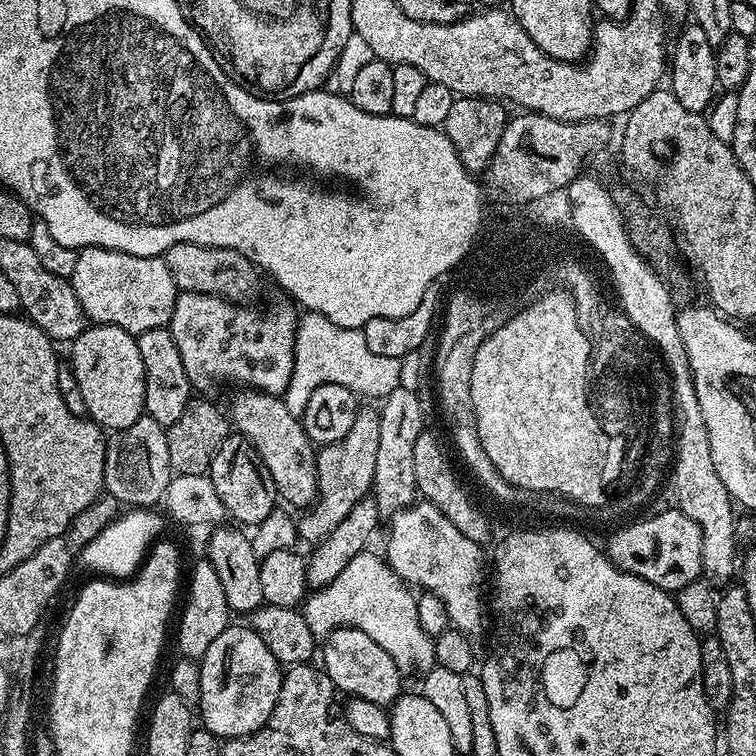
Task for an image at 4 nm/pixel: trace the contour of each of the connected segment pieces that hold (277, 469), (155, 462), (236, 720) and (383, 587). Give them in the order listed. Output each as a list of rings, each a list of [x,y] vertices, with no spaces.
[[[255,390],[237,392],[240,393],[233,398],[230,411],[231,427],[250,441],[254,450],[258,450],[262,462],[266,462],[266,470],[270,470],[270,478],[274,478],[277,497],[293,509],[307,509],[317,497],[317,449],[306,434],[301,417],[290,414],[280,396]]]
[[[145,414],[133,426],[119,429],[109,437],[104,467],[107,495],[115,498],[122,506],[133,509],[149,509],[165,499],[174,475],[170,467],[166,433],[167,429]]]
[[[229,626],[226,630],[222,630],[222,634],[214,638],[210,650],[206,650],[206,654],[198,663],[202,678],[198,716],[199,719],[200,716],[204,719],[201,720],[203,727],[209,732],[224,740],[233,740],[239,736],[252,736],[268,721],[274,710],[274,702],[278,702],[282,666],[274,658],[274,654],[270,654],[266,642],[258,638],[258,634],[251,626],[244,626],[244,628]]]
[[[368,550],[360,552],[334,582],[315,589],[305,599],[302,611],[306,626],[310,626],[310,634],[318,638],[329,636],[335,628],[357,628],[374,638],[374,642],[394,658],[394,666],[398,666],[401,674],[429,672],[437,667],[435,639],[429,638],[418,622],[416,596],[408,593],[411,592],[409,585],[392,573],[381,555],[371,556],[370,553]]]

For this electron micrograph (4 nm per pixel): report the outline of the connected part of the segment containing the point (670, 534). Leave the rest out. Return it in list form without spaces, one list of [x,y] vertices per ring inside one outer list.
[[[671,507],[649,520],[636,520],[618,529],[608,540],[606,555],[624,572],[646,578],[646,582],[658,586],[663,592],[674,594],[682,590],[682,586],[690,586],[690,582],[701,579],[702,530],[694,518],[686,518],[679,507]]]

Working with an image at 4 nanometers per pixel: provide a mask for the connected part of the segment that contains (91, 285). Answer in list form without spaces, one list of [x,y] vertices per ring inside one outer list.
[[[82,248],[76,253],[74,274],[70,279],[74,294],[78,294],[78,302],[82,302],[84,313],[92,324],[109,324],[139,334],[146,330],[166,328],[172,323],[178,289],[170,274],[170,266],[166,266],[159,256],[135,256],[109,248]]]

